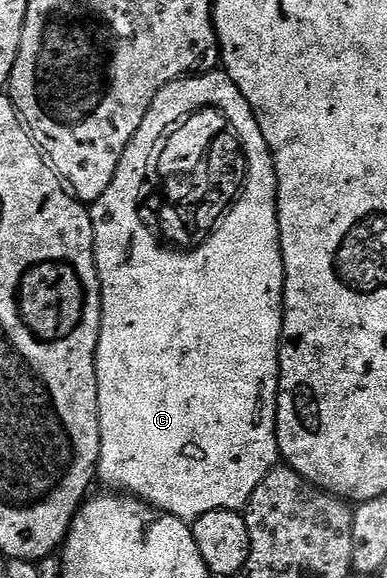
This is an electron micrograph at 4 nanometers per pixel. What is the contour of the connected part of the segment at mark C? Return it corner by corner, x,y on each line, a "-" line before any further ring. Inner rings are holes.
199,72
194,76
179,78
165,88
161,88
157,92
157,96
153,100
149,112
145,112
145,120
141,120
141,128
137,128
133,140
129,140
129,144
123,149
121,164
119,165
119,171
115,174
113,184
109,184
109,188
90,207
90,211
93,236
95,237
95,267
99,273
99,287
101,288
101,300
103,301
99,343
97,344
97,352
95,353
97,404
99,405
99,427
101,428
98,477
100,479
104,478
111,485
108,487
118,488
120,491
134,497
142,498
143,501
149,503
155,509
164,510
166,514
172,514
184,520
194,520
205,516
205,512
213,512
214,510
242,511
247,505
249,496
253,496
253,488
257,488
257,484
261,484
261,480
265,480
267,473
275,466
280,465
281,462
279,441
277,440
277,432
275,431
275,409
277,408
277,400
279,399
279,341
283,335
283,289
285,288
287,277
285,276
283,253
281,252
281,244
279,243
277,176
275,175
273,156
271,155
270,148
265,144
265,136
261,136
261,128
253,116
250,104
245,100
245,96
241,96
241,92
233,84
233,80
228,78
226,73
223,72
-
136,134
157,134
155,136
155,144
153,144
149,156
145,156
143,178
141,178
141,184
137,184
137,186
135,186
135,178
127,178
127,174
135,174
135,162
139,162
139,137
-
207,234
211,234
211,236
215,234
215,238
211,238
211,242
207,242
207,246
203,246
203,250
199,250
199,254
187,254
187,258
179,258
179,254
163,254
163,252
167,252
165,250
167,248
167,242
171,246
177,246
177,248
189,248
189,244
195,246
199,240
205,240

